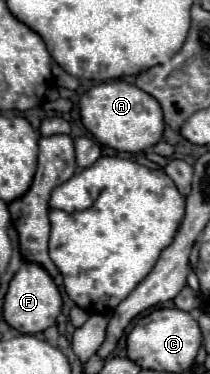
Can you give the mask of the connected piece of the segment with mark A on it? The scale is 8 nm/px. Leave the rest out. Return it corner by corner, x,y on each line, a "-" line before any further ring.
123,80
103,82
93,86
79,100
81,120
97,142
115,148
119,152
143,152
155,146
163,136
163,112
153,96

